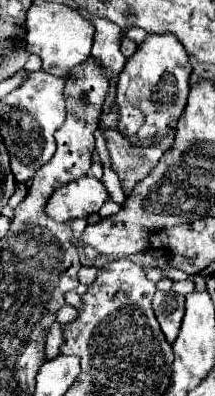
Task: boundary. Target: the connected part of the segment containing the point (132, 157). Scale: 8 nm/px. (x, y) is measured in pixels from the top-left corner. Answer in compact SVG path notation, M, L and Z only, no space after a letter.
M113 104L109 112L101 114L101 126L107 130L107 152L111 168L117 172L125 196L129 196L135 184L139 184L151 172L151 166L157 166L161 156L173 146L175 132L169 132L163 140L155 142L149 148L141 148L133 146L127 138L123 138L117 124L119 124L119 108L117 104Z

